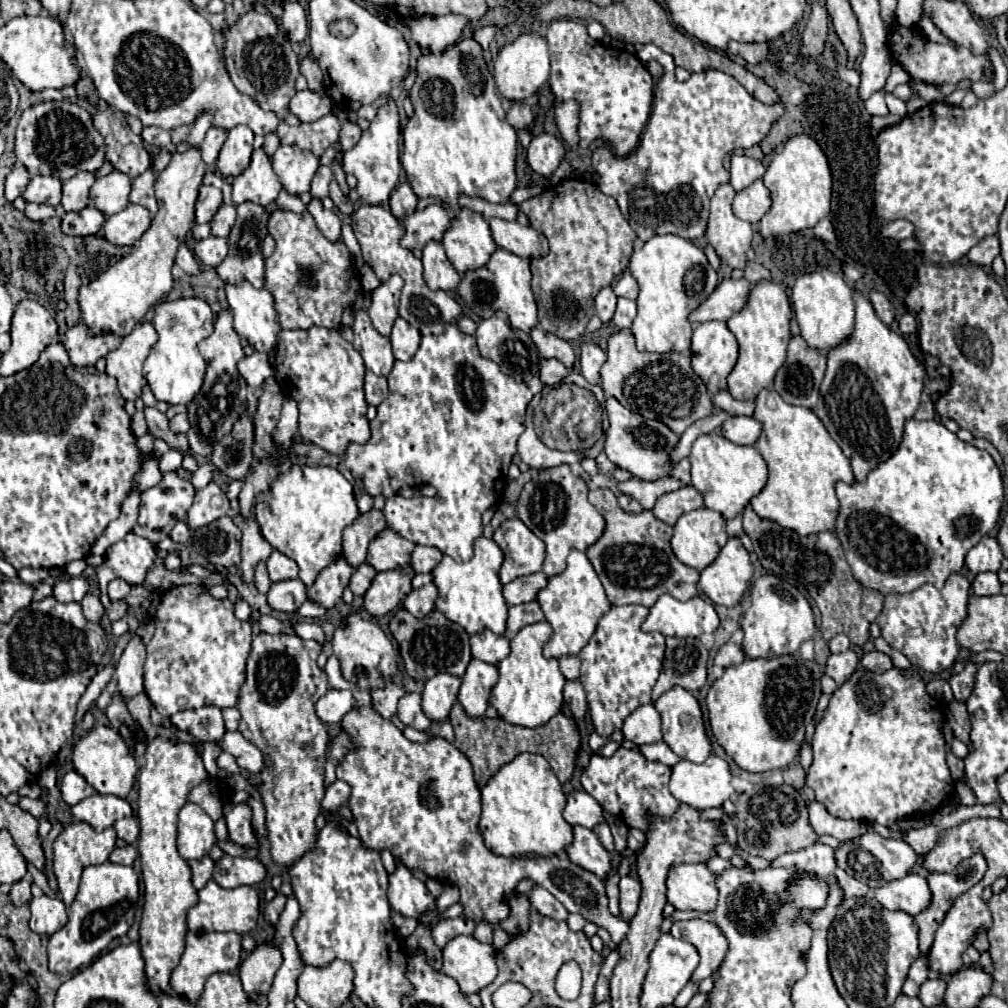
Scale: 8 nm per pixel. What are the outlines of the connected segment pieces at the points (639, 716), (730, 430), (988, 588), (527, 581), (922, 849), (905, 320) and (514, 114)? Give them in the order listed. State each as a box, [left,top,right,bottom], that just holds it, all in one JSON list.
[[622,703,662,745],[720,417,762,445],[972,573,1000,595],[504,571,546,605],[904,825,938,855],[898,313,918,333],[506,101,534,129]]

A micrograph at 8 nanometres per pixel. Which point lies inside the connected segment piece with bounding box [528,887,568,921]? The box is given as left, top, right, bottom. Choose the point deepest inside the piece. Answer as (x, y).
(544, 902)

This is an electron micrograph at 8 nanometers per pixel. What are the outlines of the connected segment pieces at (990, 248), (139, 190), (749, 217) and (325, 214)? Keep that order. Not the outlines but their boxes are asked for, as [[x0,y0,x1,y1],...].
[[968,235,1000,267],[130,169,158,215],[732,179,772,225],[308,199,342,241]]

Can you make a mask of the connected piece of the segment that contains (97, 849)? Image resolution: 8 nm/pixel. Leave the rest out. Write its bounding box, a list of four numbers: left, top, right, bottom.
[52,821,116,907]

